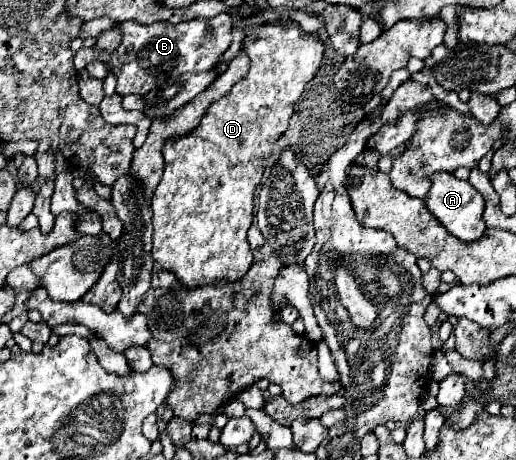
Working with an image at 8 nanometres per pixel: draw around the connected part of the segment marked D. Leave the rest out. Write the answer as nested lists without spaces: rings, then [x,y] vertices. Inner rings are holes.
[[[269,23],[253,29],[243,39],[243,49],[251,59],[251,69],[223,99],[215,101],[201,125],[187,137],[171,139],[163,147],[165,173],[153,197],[153,271],[171,271],[185,289],[227,281],[239,281],[253,263],[253,253],[247,243],[247,231],[253,221],[253,199],[261,185],[273,143],[285,133],[293,115],[295,103],[301,99],[305,85],[315,77],[321,67],[325,45],[319,35],[305,33],[299,25]]]

